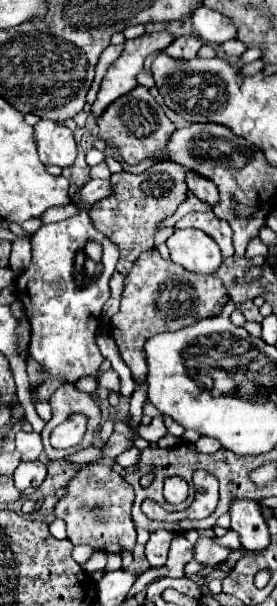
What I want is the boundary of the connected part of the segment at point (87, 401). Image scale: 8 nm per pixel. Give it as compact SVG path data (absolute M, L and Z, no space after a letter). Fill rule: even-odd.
M63 384L61 388L57 388L57 392L51 398L51 406L53 406L53 418L47 422L45 430L43 430L43 444L45 444L45 452L49 458L65 458L69 454L77 453L85 448L89 448L93 436L99 432L99 424L101 424L101 410L99 406L91 400L89 394L83 394L79 390L75 390L73 384ZM71 414L85 414L89 424L87 424L87 434L85 438L73 448L69 450L57 450L51 446L49 442L49 434L53 432L55 426L59 426L63 420L67 420Z

